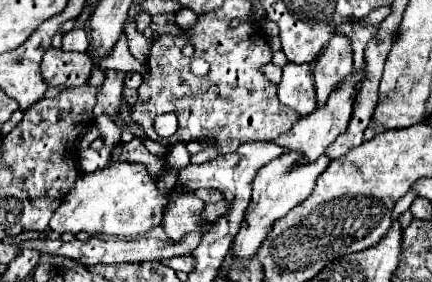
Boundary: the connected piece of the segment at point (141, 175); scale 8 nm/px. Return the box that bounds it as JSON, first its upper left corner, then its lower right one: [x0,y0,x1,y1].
[49,160,187,238]

